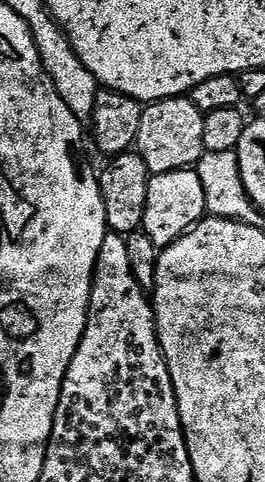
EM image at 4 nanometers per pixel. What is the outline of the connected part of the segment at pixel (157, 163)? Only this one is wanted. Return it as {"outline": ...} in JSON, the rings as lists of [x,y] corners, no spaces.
{"outline":[[[174,96],[172,100],[157,100],[143,109],[141,130],[135,144],[145,166],[156,177],[166,177],[173,171],[194,169],[205,152],[205,113],[197,110],[189,98]]]}

